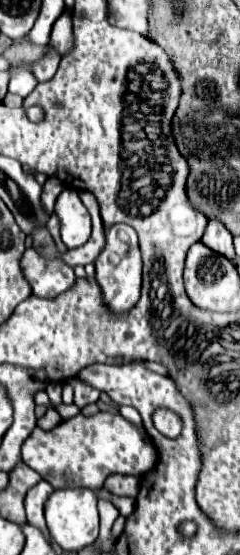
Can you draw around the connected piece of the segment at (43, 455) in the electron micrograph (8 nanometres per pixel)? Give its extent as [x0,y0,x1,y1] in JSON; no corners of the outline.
[23,411,157,491]

